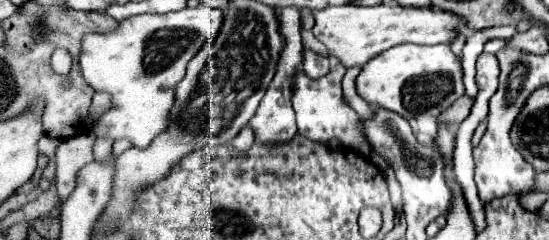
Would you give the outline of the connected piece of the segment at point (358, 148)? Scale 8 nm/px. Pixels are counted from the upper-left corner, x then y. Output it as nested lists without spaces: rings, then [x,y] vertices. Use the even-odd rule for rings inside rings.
[[[334,65],[330,73],[322,79],[308,79],[304,71],[298,73],[294,81],[294,111],[296,111],[296,123],[298,123],[298,133],[312,139],[312,141],[332,141],[338,139],[342,145],[348,149],[354,149],[356,153],[368,157],[370,155],[370,143],[364,135],[364,125],[360,121],[360,115],[344,103],[342,99],[342,75],[346,69],[340,69],[340,65]]]

